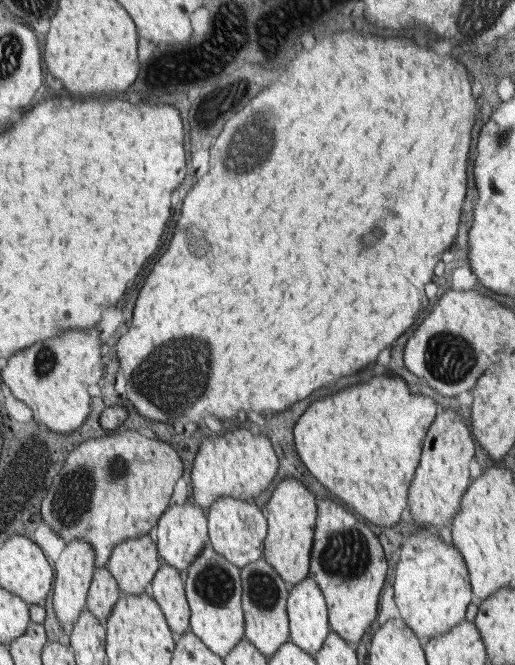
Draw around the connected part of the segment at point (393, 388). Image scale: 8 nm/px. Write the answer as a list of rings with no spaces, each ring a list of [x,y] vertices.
[[[374,376],[366,382],[348,386],[336,394],[320,398],[318,402],[312,402],[294,426],[296,450],[314,478],[342,502],[378,526],[392,526],[398,523],[408,502],[410,481],[414,480],[422,445],[437,416],[436,410],[436,402],[431,397],[416,398],[402,378]]]

